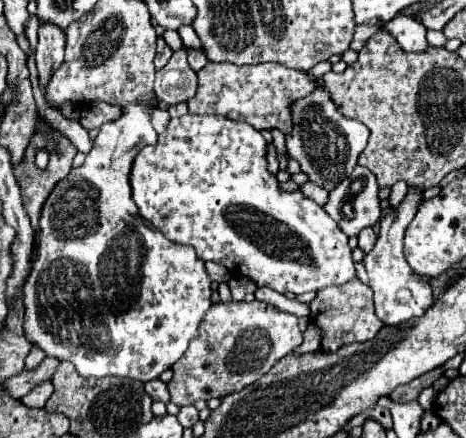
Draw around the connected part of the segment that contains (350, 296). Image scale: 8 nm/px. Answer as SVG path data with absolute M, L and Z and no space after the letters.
M361 280L349 282L347 286L323 288L311 302L311 320L323 330L323 350L337 350L349 342L367 342L383 328L373 308L373 292Z

